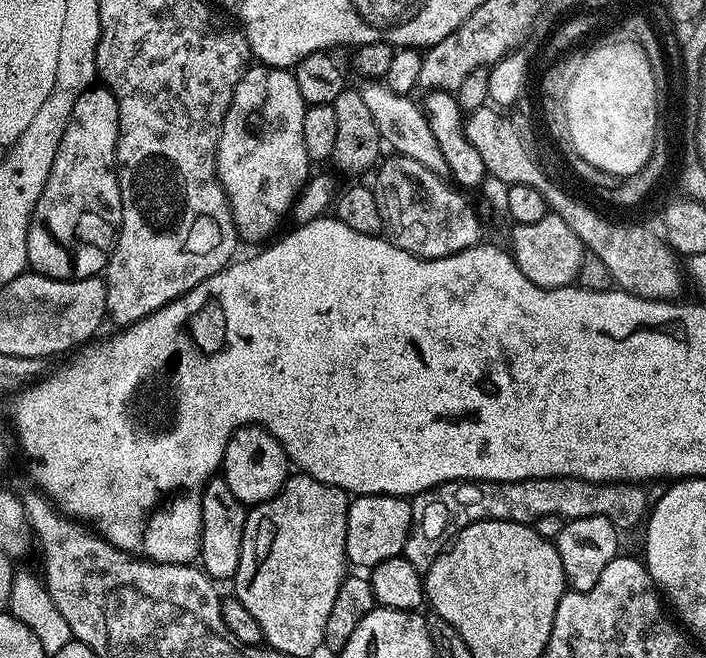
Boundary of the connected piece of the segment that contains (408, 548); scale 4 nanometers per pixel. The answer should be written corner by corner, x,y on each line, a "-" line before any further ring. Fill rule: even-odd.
551,476
541,480
494,480
491,482
453,480
451,484
440,484
436,488
427,488
426,491
418,492
411,497
412,529
402,554
408,559
410,566
414,566
414,570
418,570
421,574
428,572
430,566
434,566
434,558
438,558
438,554
451,544
453,538
466,526
479,520
505,520
506,522
535,525
536,520
546,518
546,514
559,516
565,522
578,518
601,516
610,518
610,522
618,530
632,528
639,520
641,523
645,519
650,508
650,499
648,500
647,494
640,488
643,487
636,482
595,484
573,476

